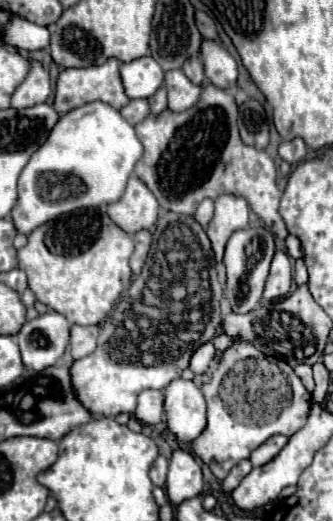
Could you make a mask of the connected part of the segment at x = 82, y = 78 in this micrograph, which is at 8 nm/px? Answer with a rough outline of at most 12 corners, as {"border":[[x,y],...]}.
{"border":[[120,61],[64,69],[54,109],[64,115],[90,101],[122,109],[130,99]]}

